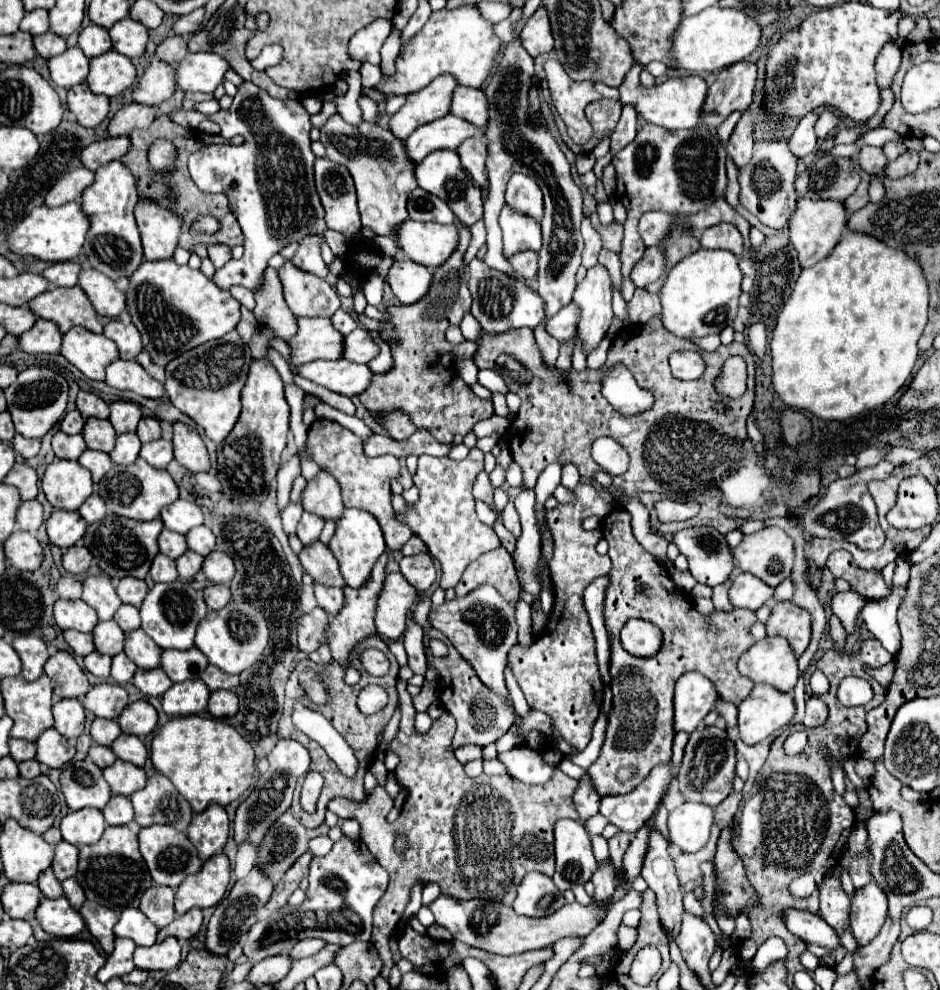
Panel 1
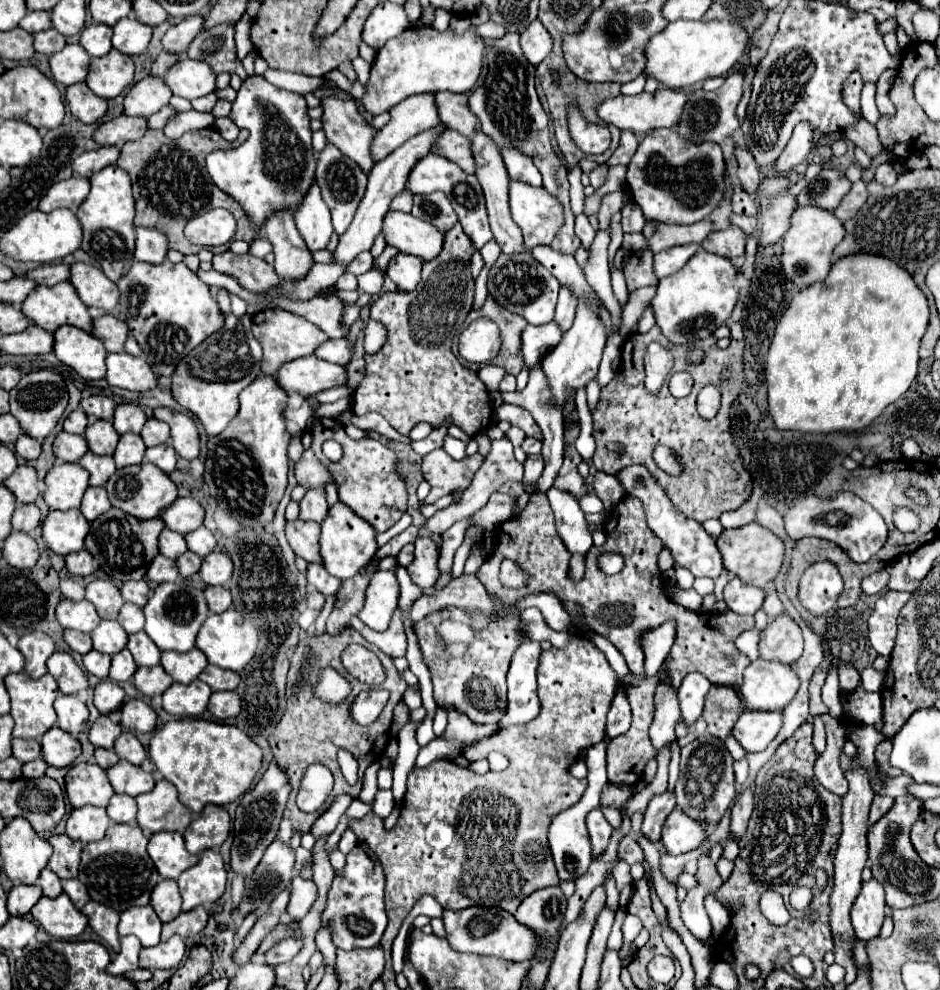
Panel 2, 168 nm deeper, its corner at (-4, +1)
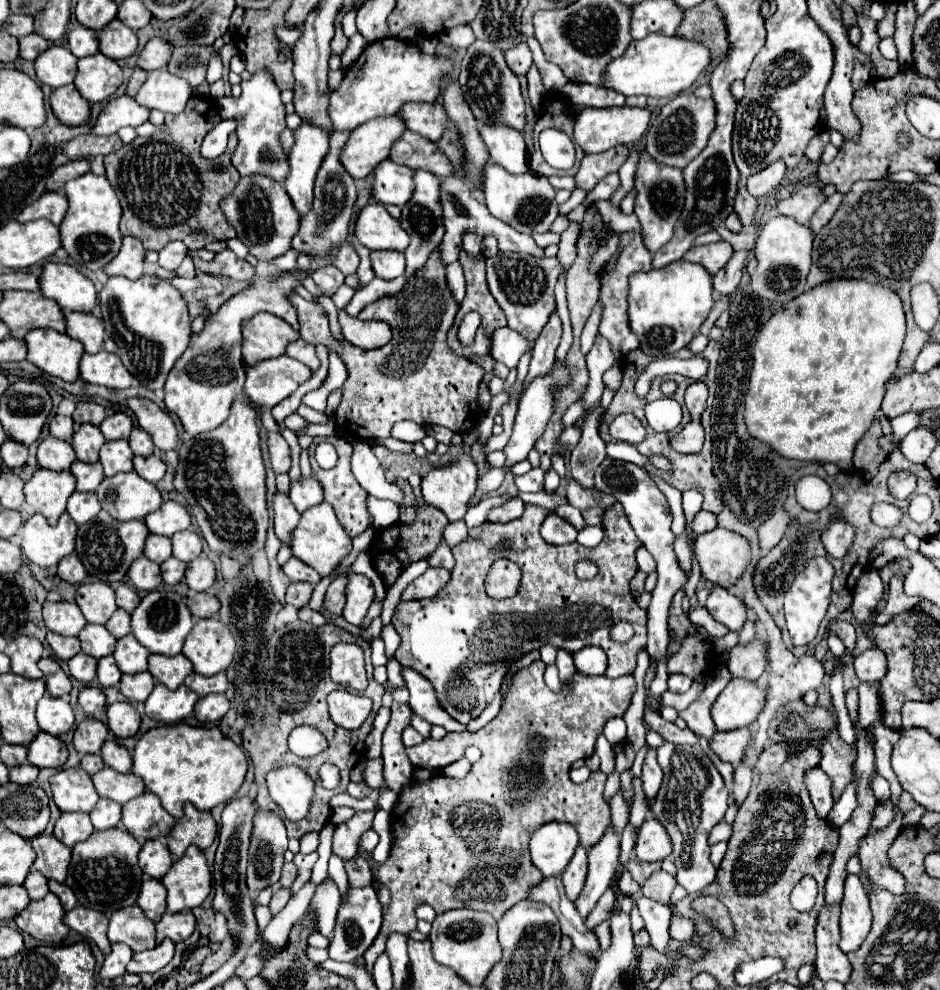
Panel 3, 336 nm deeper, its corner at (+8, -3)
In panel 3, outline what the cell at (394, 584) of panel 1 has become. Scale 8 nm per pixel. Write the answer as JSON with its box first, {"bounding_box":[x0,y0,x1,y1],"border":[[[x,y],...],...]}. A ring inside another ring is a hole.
{"bounding_box":[344,572,374,626],"border":[[[356,572],[348,574],[348,584],[346,584],[346,604],[344,604],[344,620],[360,626],[370,604],[374,602],[374,586],[372,582]]]}

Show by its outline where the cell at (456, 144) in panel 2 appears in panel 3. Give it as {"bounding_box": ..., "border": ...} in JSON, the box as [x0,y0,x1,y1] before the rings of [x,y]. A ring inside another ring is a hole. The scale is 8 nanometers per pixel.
{"bounding_box":[390,130,450,178],"border":[[[406,130],[400,140],[392,144],[390,156],[396,164],[408,166],[408,168],[420,168],[434,172],[436,176],[444,178],[450,176],[450,164],[446,164],[446,156],[438,152],[436,144],[430,140],[422,140],[422,136]]]}

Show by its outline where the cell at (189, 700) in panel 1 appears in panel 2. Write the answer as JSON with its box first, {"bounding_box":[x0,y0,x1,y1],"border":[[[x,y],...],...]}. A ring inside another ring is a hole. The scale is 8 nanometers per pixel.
{"bounding_box":[162,680,210,716],"border":[[[194,680],[190,684],[172,684],[164,692],[162,708],[172,716],[200,716],[210,700],[210,686],[202,684],[202,680]]]}

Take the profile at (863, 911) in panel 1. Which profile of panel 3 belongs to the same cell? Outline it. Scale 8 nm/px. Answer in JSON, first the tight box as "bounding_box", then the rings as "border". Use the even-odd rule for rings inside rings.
{"bounding_box":[840,874,872,954],"border":[[[850,874],[844,884],[844,900],[840,908],[840,950],[844,954],[854,952],[872,926],[872,914],[868,906],[868,896],[862,886],[862,880],[856,874]]]}

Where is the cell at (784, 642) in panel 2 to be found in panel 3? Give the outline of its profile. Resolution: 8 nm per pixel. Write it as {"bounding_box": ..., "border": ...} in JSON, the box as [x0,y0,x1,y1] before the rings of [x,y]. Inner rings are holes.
{"bounding_box":[726,638,768,682],"border":[[[756,638],[748,646],[730,648],[726,668],[730,670],[732,678],[744,678],[756,682],[766,670],[766,660],[768,660],[768,640],[766,640],[766,648],[762,648],[762,644],[758,644]]]}

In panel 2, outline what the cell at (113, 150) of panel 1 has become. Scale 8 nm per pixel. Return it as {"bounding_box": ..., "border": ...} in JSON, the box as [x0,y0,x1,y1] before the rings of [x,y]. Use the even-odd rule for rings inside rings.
{"bounding_box":[74,146,120,178],"border":[[[102,146],[98,150],[84,152],[82,156],[78,156],[74,160],[74,174],[90,178],[94,172],[98,172],[98,170],[110,166],[110,164],[116,164],[118,156],[120,156],[118,146]]]}

